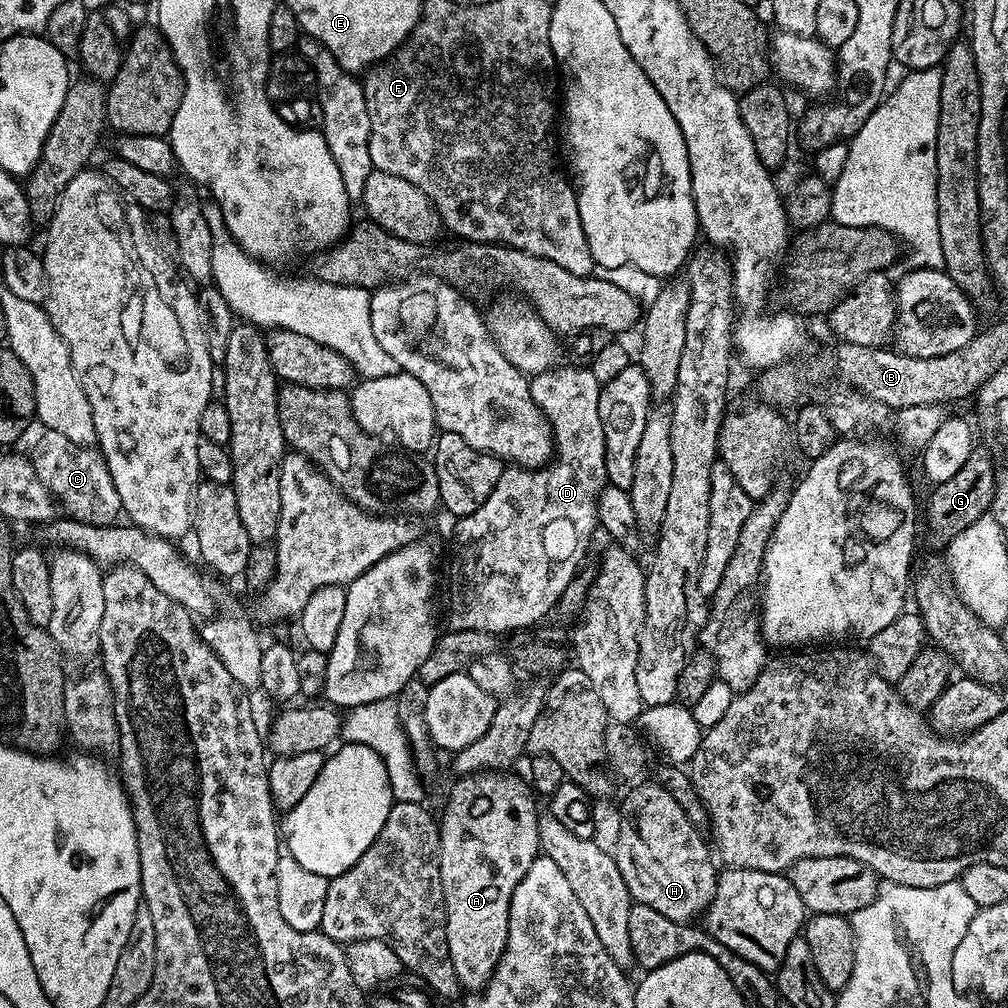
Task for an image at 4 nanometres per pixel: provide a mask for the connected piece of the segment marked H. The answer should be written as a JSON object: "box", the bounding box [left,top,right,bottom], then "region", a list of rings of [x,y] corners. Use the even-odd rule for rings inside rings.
{"box":[612,782,718,924],"region":[[[649,782],[629,792],[620,810],[612,855],[622,873],[622,882],[626,882],[626,890],[630,890],[635,903],[650,906],[650,910],[658,910],[658,914],[666,914],[666,918],[679,924],[695,921],[708,909],[716,893],[718,868],[714,866],[716,860],[709,843],[707,846],[699,832],[682,806],[678,806],[670,792],[661,785]]]}

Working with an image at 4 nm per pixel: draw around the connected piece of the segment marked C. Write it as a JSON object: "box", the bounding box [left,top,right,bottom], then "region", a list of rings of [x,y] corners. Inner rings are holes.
{"box":[30,431,121,524],"region":[[[45,431],[44,437],[30,452],[30,459],[38,478],[52,491],[61,505],[68,507],[67,515],[84,524],[111,524],[121,515],[118,490],[114,486],[114,478],[110,478],[108,462],[95,447],[85,446],[78,442],[70,442],[57,432]]]}

